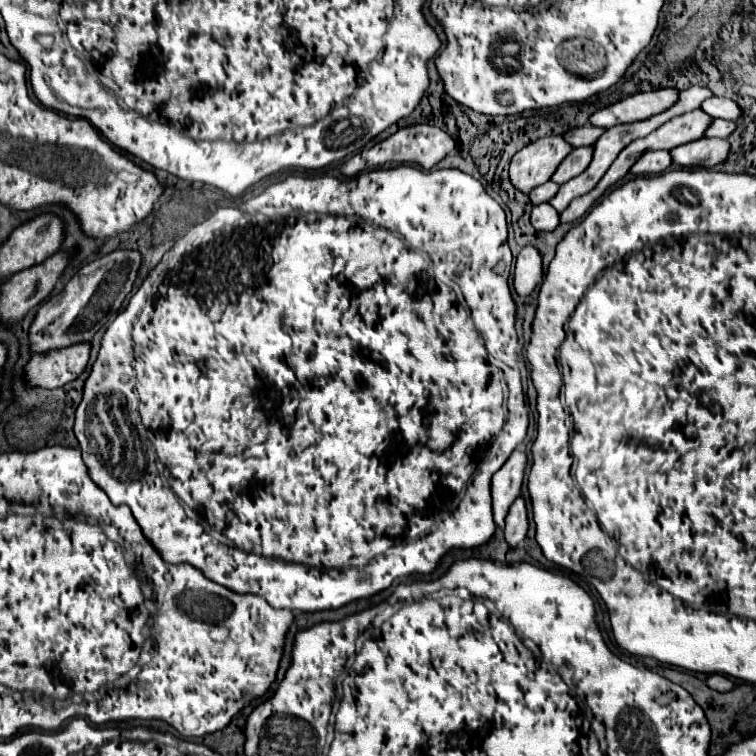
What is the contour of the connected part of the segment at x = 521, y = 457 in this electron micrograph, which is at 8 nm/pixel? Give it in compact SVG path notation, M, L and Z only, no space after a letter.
M514 450L510 460L492 476L492 504L494 504L494 522L498 528L504 528L504 518L510 504L520 496L520 486L526 468L526 454Z

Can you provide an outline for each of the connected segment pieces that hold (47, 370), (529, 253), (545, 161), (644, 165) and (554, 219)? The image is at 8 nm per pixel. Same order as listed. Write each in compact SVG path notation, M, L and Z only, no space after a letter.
M74 344L72 348L50 350L40 356L32 356L24 366L26 386L54 390L76 380L90 356L90 344Z
M526 246L516 258L514 290L518 296L528 296L542 280L542 256L536 248Z
M546 136L532 142L514 154L510 162L510 182L528 194L534 186L548 182L570 152L572 148L562 136Z
M654 150L654 152L644 152L640 156L640 160L634 162L630 172L636 176L662 174L670 164L672 164L672 160L670 160L670 154L666 150Z
M538 204L532 208L530 222L538 232L550 232L560 224L560 216L550 204Z

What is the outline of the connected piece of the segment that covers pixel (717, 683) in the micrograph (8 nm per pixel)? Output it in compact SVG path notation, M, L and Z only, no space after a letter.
M712 674L706 680L706 684L708 684L708 688L712 688L716 692L730 692L734 688L734 684L726 676L722 676L722 674Z

